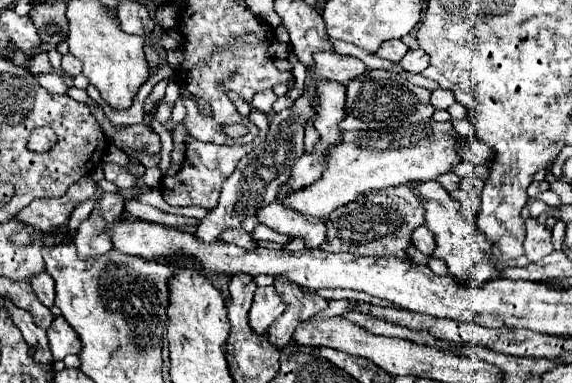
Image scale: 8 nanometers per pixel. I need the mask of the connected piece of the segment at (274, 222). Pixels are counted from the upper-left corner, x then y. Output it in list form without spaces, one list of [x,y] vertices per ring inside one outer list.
[[[279,187],[277,201],[263,207],[257,213],[257,219],[277,233],[283,233],[293,239],[303,239],[307,249],[321,249],[321,245],[327,241],[325,223],[321,219],[299,215],[299,213],[283,207],[281,201],[287,193],[289,193],[287,187]]]

